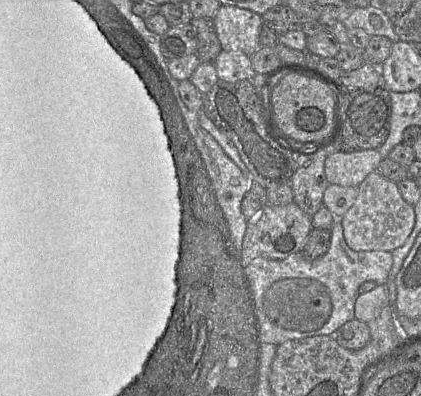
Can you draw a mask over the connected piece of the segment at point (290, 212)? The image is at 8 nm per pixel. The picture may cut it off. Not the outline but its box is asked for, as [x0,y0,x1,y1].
[239,202,313,266]

